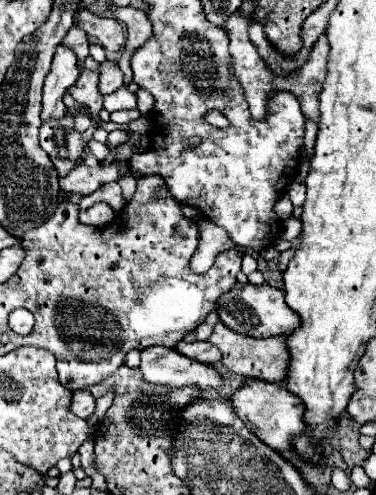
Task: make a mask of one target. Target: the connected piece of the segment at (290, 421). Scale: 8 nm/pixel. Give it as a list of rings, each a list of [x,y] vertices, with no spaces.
[[[253,380],[249,386],[239,388],[231,398],[231,404],[237,412],[237,416],[249,424],[253,434],[257,434],[265,444],[269,444],[277,452],[287,452],[293,450],[293,440],[301,436],[303,432],[307,434],[309,428],[305,424],[305,404],[301,398],[297,398],[293,392],[289,392],[281,382],[263,382],[263,380]]]

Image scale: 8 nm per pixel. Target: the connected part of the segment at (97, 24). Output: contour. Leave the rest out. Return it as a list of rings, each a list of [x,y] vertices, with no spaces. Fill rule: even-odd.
[[[87,10],[87,12],[77,12],[75,24],[89,36],[97,36],[101,40],[101,46],[105,46],[105,50],[115,52],[125,44],[123,28],[115,18],[103,18],[103,16],[99,18]]]

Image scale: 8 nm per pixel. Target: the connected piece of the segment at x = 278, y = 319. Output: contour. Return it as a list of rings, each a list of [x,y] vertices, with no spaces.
[[[235,284],[221,300],[219,300],[219,316],[221,322],[235,332],[257,336],[257,338],[269,338],[269,336],[289,336],[297,324],[301,324],[301,318],[295,310],[291,310],[285,304],[285,294],[269,284],[253,286],[253,284]]]

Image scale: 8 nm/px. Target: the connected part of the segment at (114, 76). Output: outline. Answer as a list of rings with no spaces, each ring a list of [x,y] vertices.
[[[105,60],[101,64],[101,74],[99,74],[99,92],[103,96],[115,92],[119,86],[123,86],[123,72],[119,70],[119,66],[111,60]]]

